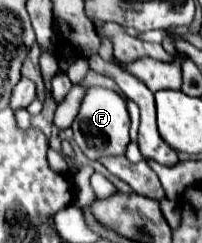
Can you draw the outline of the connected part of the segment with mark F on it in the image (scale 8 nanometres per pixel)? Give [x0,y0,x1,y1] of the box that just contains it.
[73,87,131,159]

